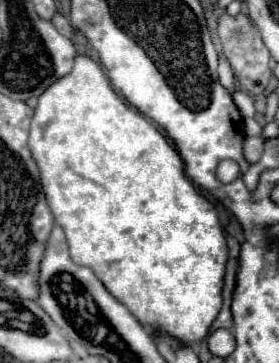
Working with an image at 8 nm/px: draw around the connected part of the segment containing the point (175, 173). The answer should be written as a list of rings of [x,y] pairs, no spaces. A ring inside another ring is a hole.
[[[77,55],[71,73],[43,91],[31,121],[29,149],[41,171],[47,205],[65,231],[71,259],[91,267],[109,293],[145,327],[153,323],[189,345],[201,341],[223,305],[221,291],[229,257],[217,209],[185,175],[171,141],[117,95],[97,61]]]

